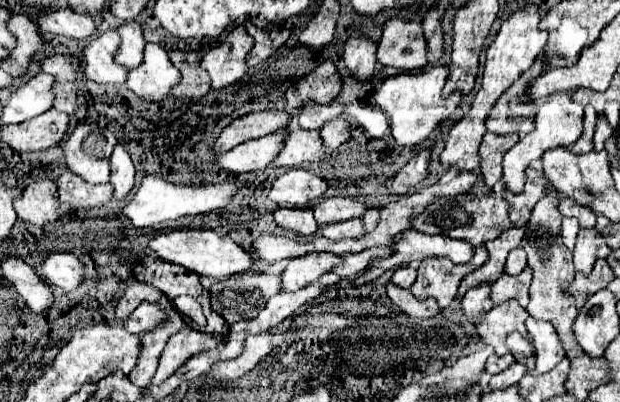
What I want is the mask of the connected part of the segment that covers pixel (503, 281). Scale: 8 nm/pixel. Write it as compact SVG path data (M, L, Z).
M526 270L516 274L516 276L508 276L502 274L494 284L492 284L492 300L494 304L500 304L504 300L518 300L520 306L528 306L530 296L528 296L528 288L530 288L530 280L532 280L532 272Z

